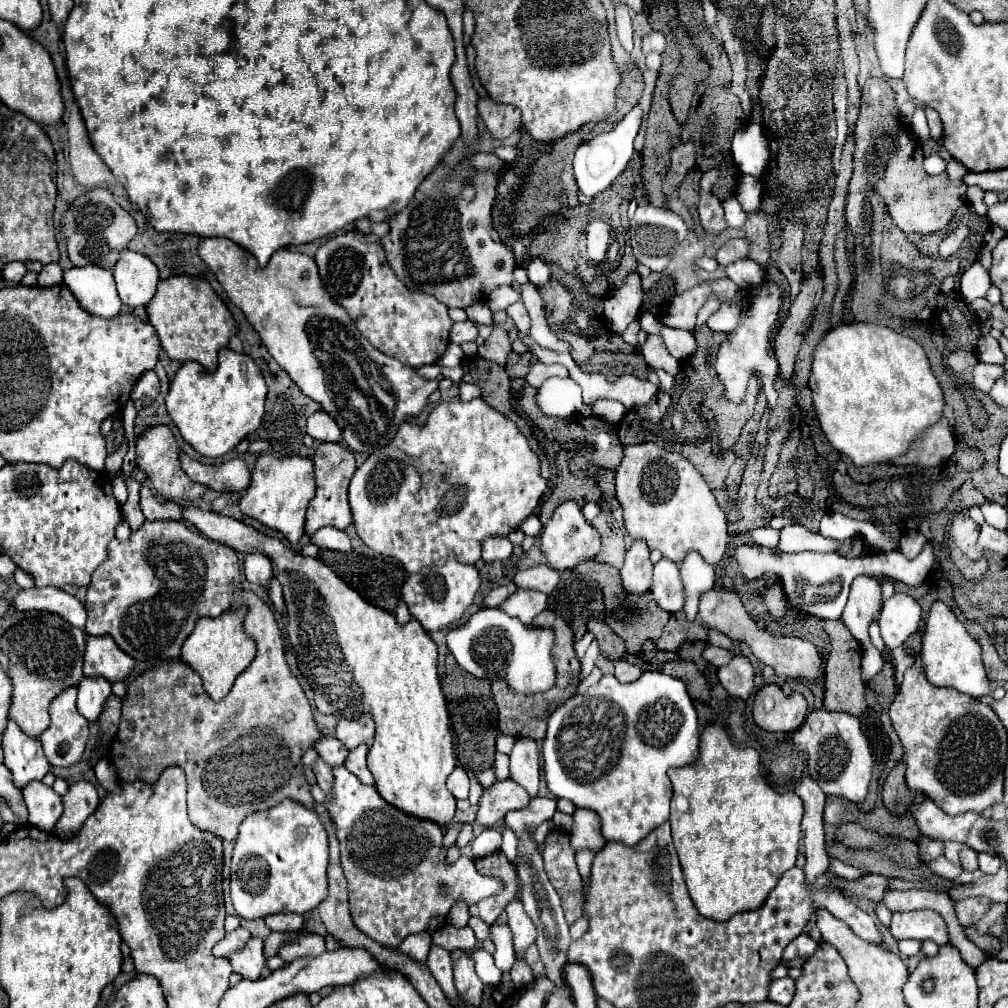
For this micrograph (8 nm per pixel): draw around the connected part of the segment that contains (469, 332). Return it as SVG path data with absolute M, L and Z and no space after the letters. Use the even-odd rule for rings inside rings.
M462 321L462 323L454 323L452 325L452 333L450 333L450 341L452 343L466 343L466 341L476 341L478 337L478 329L472 321Z

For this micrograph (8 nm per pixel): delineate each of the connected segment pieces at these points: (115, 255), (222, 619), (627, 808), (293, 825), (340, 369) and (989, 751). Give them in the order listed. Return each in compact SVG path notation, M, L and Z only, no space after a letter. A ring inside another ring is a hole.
M102 187L78 195L74 203L68 205L60 227L62 233L66 235L68 257L74 267L98 265L104 269L114 269L116 261L120 259L120 253L138 233L134 217L116 203L110 189L102 189Z
M240 607L238 611L228 611L228 613L222 613L220 617L202 617L196 623L192 637L184 641L184 649L180 655L182 661L188 663L200 675L204 689L216 701L224 699L230 693L236 677L256 657L256 643L246 633L242 633L244 613L246 613L246 607Z
M644 671L638 681L620 683L614 675L604 675L600 683L586 693L568 699L550 715L548 733L542 745L546 783L554 797L596 811L602 819L602 835L606 841L620 841L632 847L668 821L672 787L666 771L670 767L688 765L696 759L698 735L698 717L680 679L662 671ZM594 771L604 773L594 779Z
M282 801L280 805L246 817L240 825L232 855L230 897L236 913L244 919L260 919L274 913L304 915L316 909L328 893L328 837L316 811L304 809L296 801Z
M200 237L198 253L200 259L212 269L216 279L222 283L230 301L244 311L246 319L258 331L262 343L266 345L268 353L276 359L276 363L296 381L304 395L318 401L322 409L334 417L346 445L352 451L372 453L374 449L386 445L386 441L390 441L390 437L396 433L398 425L406 417L410 417L410 411L420 411L428 403L428 395L438 389L436 379L428 381L418 377L416 373L410 373L410 367L380 353L360 335L348 313L344 313L344 309L340 309L340 305L336 305L332 297L328 297L324 285L320 285L318 267L312 257L280 249L270 257L268 265L262 269L252 253L224 237Z
M920 655L906 669L898 693L890 705L890 721L904 745L906 781L914 791L922 791L948 815L964 811L982 813L1004 797L1004 763L1006 763L1006 729L994 709L978 699L964 695L952 687L936 687L928 683Z

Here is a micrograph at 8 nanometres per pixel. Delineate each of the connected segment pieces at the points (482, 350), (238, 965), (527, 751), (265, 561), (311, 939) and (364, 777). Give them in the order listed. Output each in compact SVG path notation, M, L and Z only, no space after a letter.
M494 327L492 335L478 347L478 355L482 359L488 359L488 361L496 361L498 365L506 365L506 359L512 351L512 343L510 343L510 337L504 329L500 327Z
M250 939L244 949L228 955L228 959L232 961L232 969L240 973L244 979L258 979L262 967L266 965L262 939Z
M520 737L518 745L514 745L510 753L510 779L514 779L520 787L528 789L528 793L538 795L540 783L540 749L536 741L528 737Z
M254 553L254 555L246 555L244 559L244 573L248 577L248 581L264 585L273 577L273 567L268 557Z
M316 933L300 935L292 943L280 947L280 951L278 951L278 955L286 963L296 961L300 957L318 957L322 953L324 953L324 937L322 935L316 935Z
M358 745L352 753L348 753L344 767L350 773L354 773L364 785L374 785L374 777L368 771L368 765L366 765L366 755L368 755L368 747L366 745Z

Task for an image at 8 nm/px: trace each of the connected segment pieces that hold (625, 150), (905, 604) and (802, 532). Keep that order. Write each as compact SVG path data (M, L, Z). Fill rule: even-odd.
M636 105L612 131L608 133L600 133L596 135L594 139L582 143L578 149L576 149L576 155L574 155L574 177L576 177L576 185L578 189L588 195L588 197L594 197L598 193L602 193L604 189L608 189L612 185L612 181L624 171L624 167L628 165L632 153L634 153L634 139L638 135L638 129L640 129L640 123L642 123L642 107Z
M894 593L884 601L880 615L880 633L886 641L886 647L894 649L902 645L912 633L918 631L922 623L922 607L908 593Z
M790 525L780 531L780 549L784 551L836 551L836 553L846 555L852 551L852 539L836 541L816 531L810 531L804 525Z

